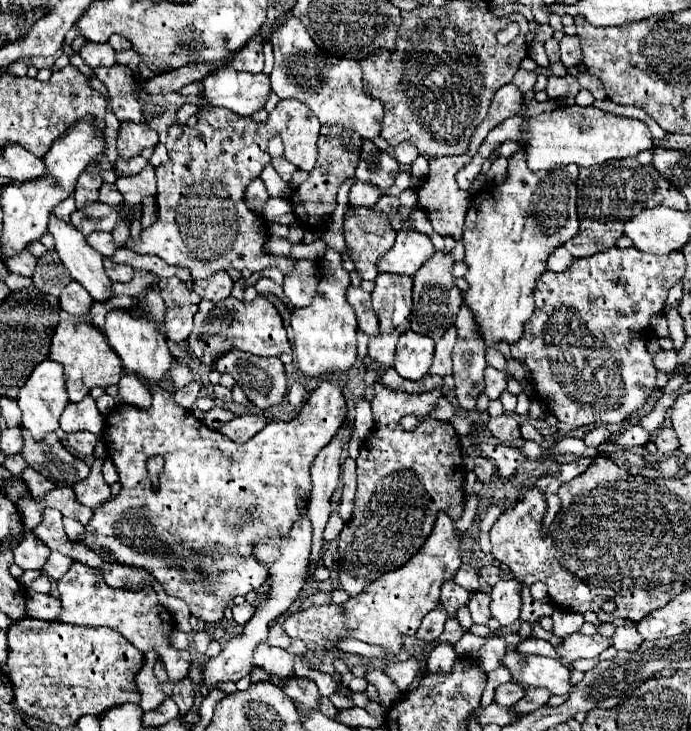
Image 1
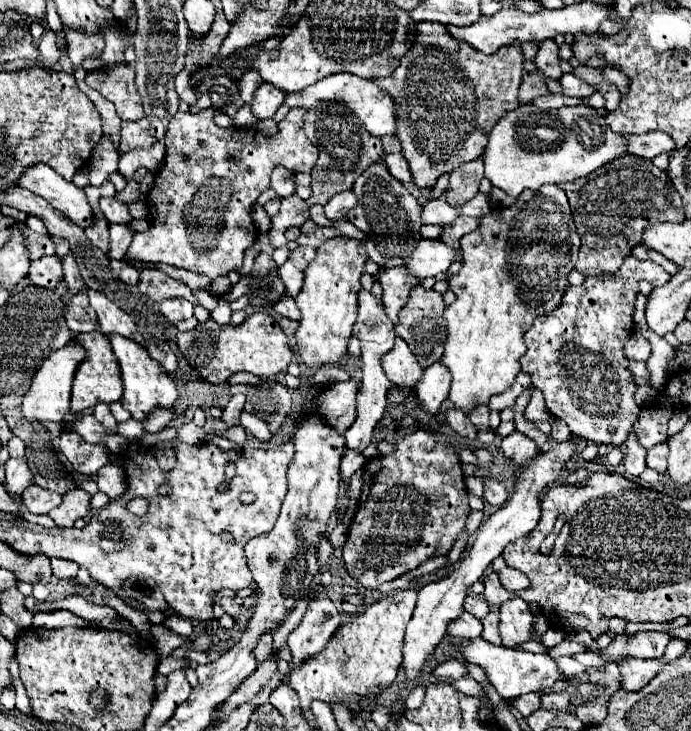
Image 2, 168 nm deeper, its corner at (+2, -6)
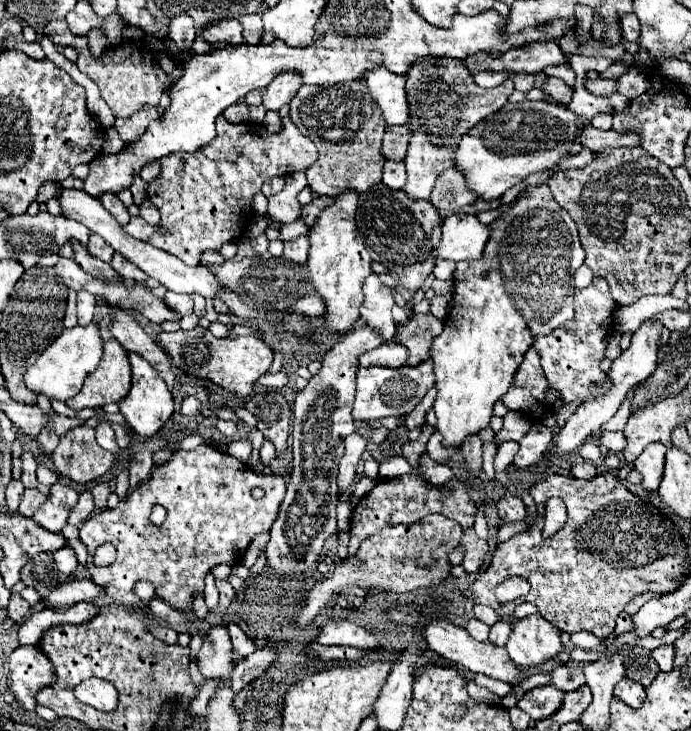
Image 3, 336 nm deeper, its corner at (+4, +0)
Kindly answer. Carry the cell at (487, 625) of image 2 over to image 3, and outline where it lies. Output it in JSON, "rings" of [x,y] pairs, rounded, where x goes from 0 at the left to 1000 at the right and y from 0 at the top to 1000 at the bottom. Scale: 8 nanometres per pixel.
{"rings":[[[722,850],[711,858],[711,866],[708,866],[708,874],[713,882],[719,885],[731,885],[731,877],[737,874],[737,866],[740,866],[740,855],[734,850]]]}

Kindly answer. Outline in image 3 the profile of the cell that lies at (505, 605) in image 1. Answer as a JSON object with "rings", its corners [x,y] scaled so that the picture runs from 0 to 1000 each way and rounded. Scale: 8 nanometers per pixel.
{"rings":[[[766,841],[742,855],[734,893],[748,912],[777,912],[815,891],[809,863],[783,841]]]}

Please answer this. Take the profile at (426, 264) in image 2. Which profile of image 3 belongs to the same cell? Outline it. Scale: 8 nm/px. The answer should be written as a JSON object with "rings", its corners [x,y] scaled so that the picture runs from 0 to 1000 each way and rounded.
{"rings":[[[656,291],[641,305],[635,352],[650,357],[693,354],[708,330],[708,308],[699,308],[687,294]]]}

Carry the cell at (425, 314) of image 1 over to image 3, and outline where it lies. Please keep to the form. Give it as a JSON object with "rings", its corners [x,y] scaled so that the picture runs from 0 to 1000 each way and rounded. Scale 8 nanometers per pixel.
{"rings":[[[601,431],[586,447],[577,450],[577,469],[589,475],[589,499],[603,499],[621,491],[627,464],[638,456],[641,442],[627,431]]]}

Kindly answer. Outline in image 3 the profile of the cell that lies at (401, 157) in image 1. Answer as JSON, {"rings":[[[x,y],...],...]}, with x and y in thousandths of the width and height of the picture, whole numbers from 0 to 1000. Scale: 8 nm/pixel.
{"rings":[[[557,220],[554,253],[563,259],[583,259],[583,253],[586,253],[586,223]]]}

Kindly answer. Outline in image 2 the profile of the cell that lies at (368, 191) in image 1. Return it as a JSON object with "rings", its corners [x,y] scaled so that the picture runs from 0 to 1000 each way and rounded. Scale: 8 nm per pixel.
{"rings":[[[511,261],[493,263],[470,280],[470,294],[480,302],[493,301],[515,279],[517,269]]]}

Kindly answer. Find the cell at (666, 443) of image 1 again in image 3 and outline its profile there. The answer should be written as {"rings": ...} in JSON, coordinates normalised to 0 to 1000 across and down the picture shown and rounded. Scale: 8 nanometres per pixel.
{"rings":[[[942,606],[919,631],[919,644],[928,647],[928,663],[936,672],[951,672],[959,650],[965,611],[957,606]]]}

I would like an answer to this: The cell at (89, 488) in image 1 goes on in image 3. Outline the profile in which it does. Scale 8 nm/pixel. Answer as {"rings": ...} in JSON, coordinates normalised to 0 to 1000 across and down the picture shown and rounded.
{"rings":[[[80,661],[80,663],[74,663],[71,683],[54,696],[54,702],[45,710],[54,718],[59,718],[62,724],[68,724],[74,729],[85,729],[94,721],[103,696],[111,691],[111,680],[114,677],[106,666]]]}

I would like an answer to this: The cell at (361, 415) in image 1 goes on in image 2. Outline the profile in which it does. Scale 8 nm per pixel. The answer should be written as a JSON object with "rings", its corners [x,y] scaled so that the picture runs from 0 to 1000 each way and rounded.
{"rings":[[[502,614],[502,617],[499,617],[496,633],[493,633],[493,650],[496,650],[499,661],[505,661],[505,653],[508,653],[517,642],[522,642],[528,631],[531,631],[531,628],[528,628],[525,620],[520,620],[520,617],[514,617],[514,614]]]}

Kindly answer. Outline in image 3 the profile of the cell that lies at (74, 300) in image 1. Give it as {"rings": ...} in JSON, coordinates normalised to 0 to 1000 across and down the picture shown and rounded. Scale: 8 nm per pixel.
{"rings":[[[126,398],[111,401],[111,425],[114,425],[114,445],[129,445],[135,439],[137,406]]]}

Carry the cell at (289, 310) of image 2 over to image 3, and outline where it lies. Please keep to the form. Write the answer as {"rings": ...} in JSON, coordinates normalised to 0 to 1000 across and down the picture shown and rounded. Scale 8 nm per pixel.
{"rings":[[[444,404],[438,409],[433,409],[424,423],[441,428],[441,431],[450,431],[450,434],[467,434],[470,431],[470,412],[465,412],[465,406],[459,404]]]}

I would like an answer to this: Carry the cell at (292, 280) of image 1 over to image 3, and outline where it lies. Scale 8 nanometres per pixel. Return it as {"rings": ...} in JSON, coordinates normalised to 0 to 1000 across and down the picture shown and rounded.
{"rings":[[[430,324],[424,330],[412,330],[410,349],[427,360],[441,360],[447,346],[447,327],[444,324]]]}

